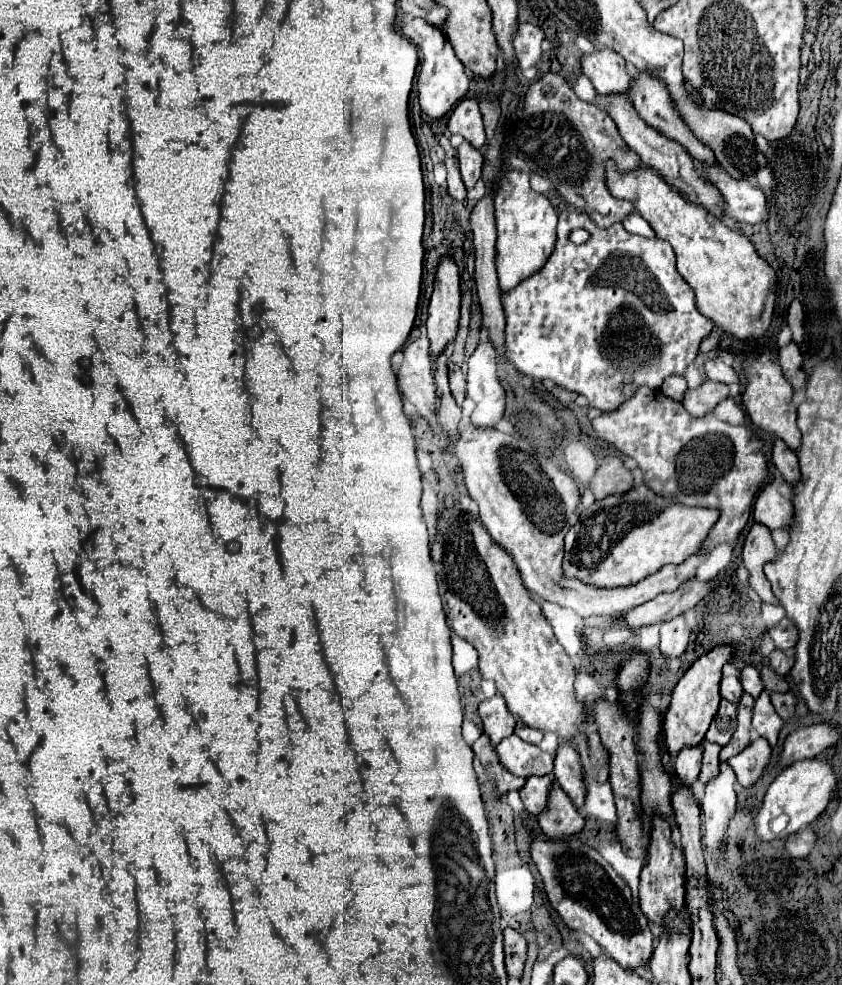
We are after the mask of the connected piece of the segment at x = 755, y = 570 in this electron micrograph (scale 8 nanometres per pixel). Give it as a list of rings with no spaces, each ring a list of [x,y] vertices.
[[[753,523],[743,545],[743,563],[749,571],[749,585],[757,591],[761,601],[767,603],[777,603],[777,599],[771,593],[771,585],[763,573],[763,565],[765,561],[771,561],[775,555],[777,549],[773,545],[769,529],[761,523]]]

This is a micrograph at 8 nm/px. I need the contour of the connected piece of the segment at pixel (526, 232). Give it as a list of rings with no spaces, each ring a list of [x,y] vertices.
[[[507,171],[497,181],[493,199],[495,199],[495,225],[497,225],[499,285],[503,291],[509,291],[515,285],[519,285],[521,279],[527,279],[547,263],[555,245],[557,213],[545,195],[535,193],[531,189],[529,173],[525,171]]]

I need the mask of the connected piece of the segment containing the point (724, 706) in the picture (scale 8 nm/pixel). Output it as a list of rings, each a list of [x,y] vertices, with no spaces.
[[[721,699],[719,703],[719,711],[715,715],[717,719],[717,725],[711,725],[705,739],[709,743],[717,743],[717,745],[725,745],[729,743],[733,731],[735,731],[735,721],[737,721],[737,705],[733,705],[731,701],[725,701]]]

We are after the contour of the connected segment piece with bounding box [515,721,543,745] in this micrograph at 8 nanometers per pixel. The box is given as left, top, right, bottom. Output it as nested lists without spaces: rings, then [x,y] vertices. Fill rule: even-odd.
[[[517,721],[515,735],[521,737],[521,739],[525,739],[525,741],[529,741],[529,743],[535,743],[535,745],[539,745],[541,739],[543,739],[543,731],[537,731],[537,729],[533,729],[533,727],[521,723],[521,721]]]

